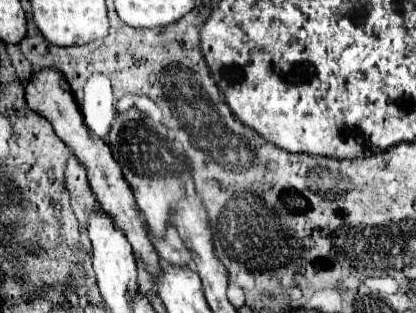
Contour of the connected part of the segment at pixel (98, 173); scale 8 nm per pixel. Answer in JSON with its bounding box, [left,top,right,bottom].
[25,69,159,279]

